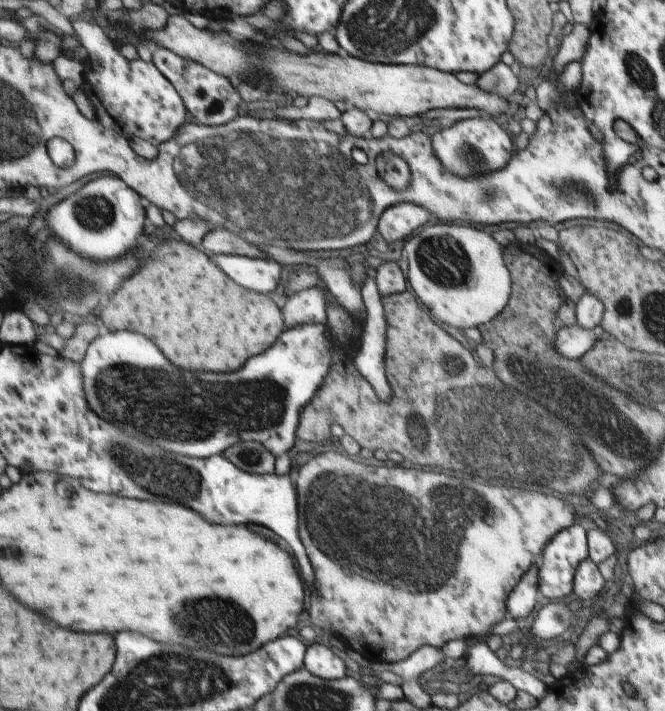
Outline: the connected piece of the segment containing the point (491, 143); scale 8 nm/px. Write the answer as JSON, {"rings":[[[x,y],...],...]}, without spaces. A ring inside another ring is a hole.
{"rings":[[[472,117],[456,120],[450,127],[436,131],[431,138],[431,146],[438,160],[452,175],[459,178],[480,177],[487,173],[497,173],[503,170],[512,159],[514,144],[510,136],[502,130],[502,126],[490,117]]]}

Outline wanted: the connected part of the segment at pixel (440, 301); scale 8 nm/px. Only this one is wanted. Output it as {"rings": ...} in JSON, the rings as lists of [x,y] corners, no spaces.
{"rings":[[[464,223],[432,224],[426,226],[420,234],[408,238],[404,252],[408,256],[408,282],[419,296],[420,302],[432,312],[432,317],[436,318],[436,321],[444,322],[458,330],[480,328],[487,324],[488,320],[494,320],[494,316],[498,316],[508,305],[514,281],[502,260],[502,248],[484,230]]]}

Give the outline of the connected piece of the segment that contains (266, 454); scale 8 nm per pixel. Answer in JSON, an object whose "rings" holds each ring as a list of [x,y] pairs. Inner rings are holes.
{"rings":[[[245,441],[243,444],[232,444],[223,455],[231,460],[236,467],[248,473],[273,474],[276,473],[277,457],[262,444]]]}

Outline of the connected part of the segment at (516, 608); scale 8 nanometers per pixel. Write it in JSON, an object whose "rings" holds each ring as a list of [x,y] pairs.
{"rings":[[[534,564],[523,575],[519,585],[507,599],[507,614],[511,619],[522,621],[528,617],[538,602],[538,564]]]}

